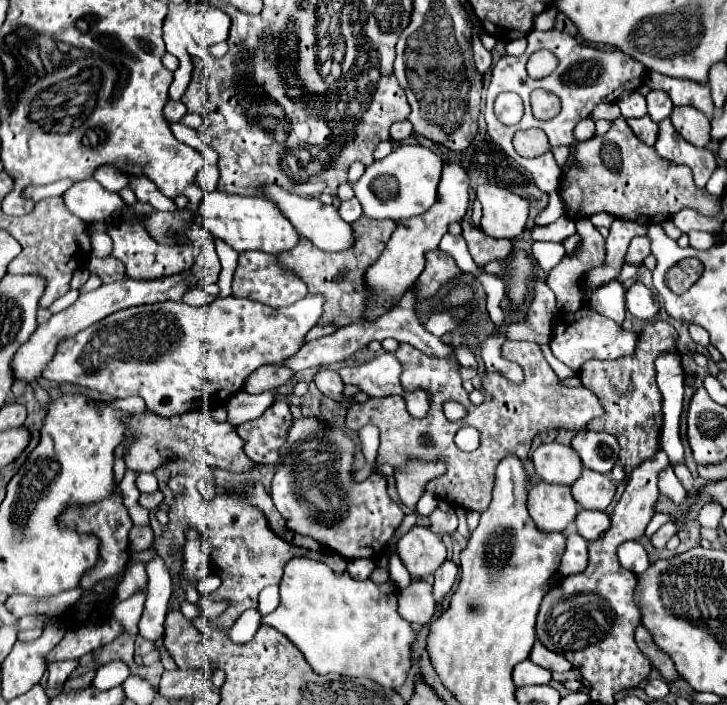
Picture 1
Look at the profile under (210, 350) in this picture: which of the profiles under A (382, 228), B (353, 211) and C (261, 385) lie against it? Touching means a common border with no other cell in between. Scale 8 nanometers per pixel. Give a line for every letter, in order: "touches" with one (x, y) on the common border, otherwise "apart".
A: touches (323, 304)
B: apart
C: touches (257, 368)

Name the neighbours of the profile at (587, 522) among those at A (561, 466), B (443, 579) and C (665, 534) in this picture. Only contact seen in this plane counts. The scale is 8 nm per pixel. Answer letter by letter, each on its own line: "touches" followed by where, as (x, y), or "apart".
A: apart
B: apart
C: apart

